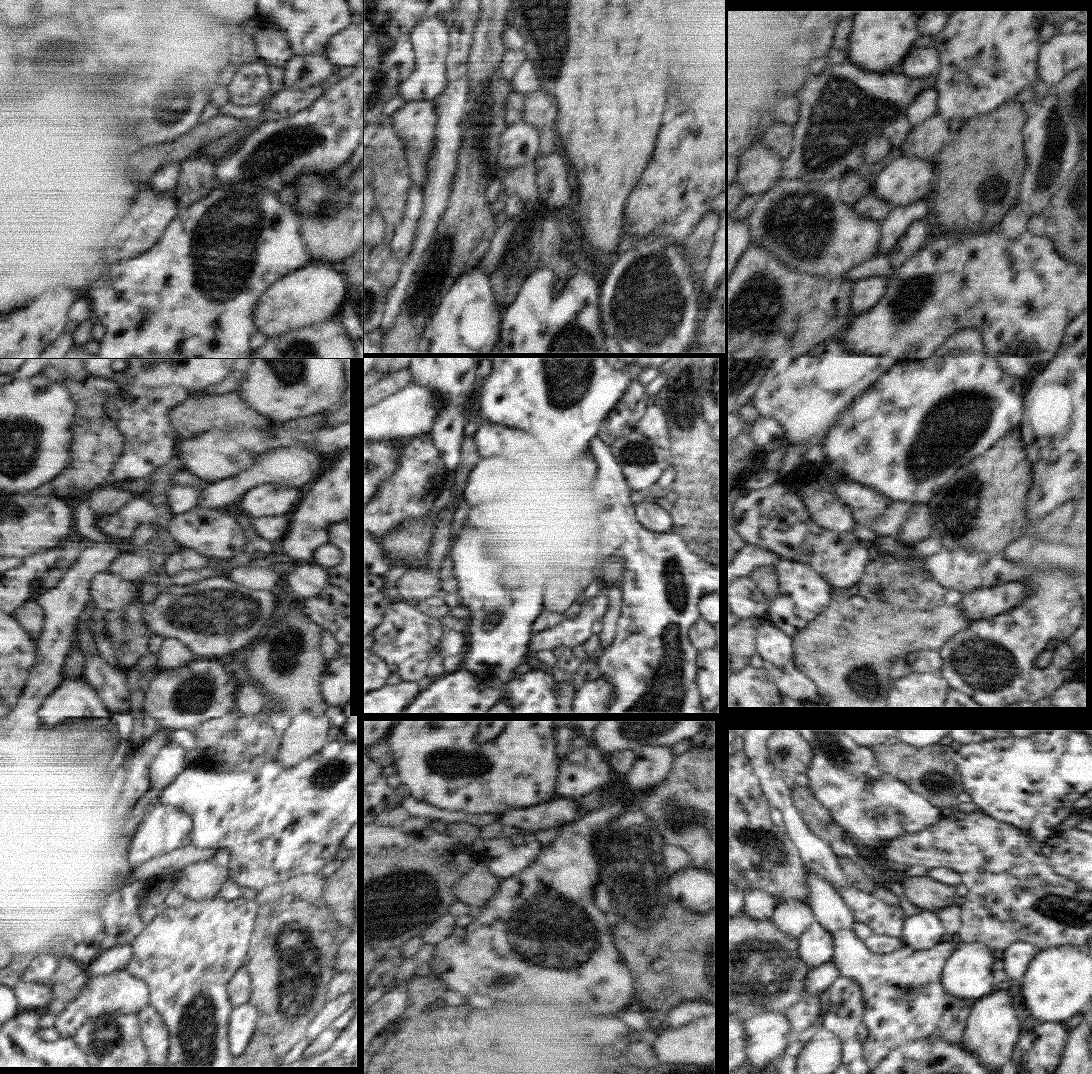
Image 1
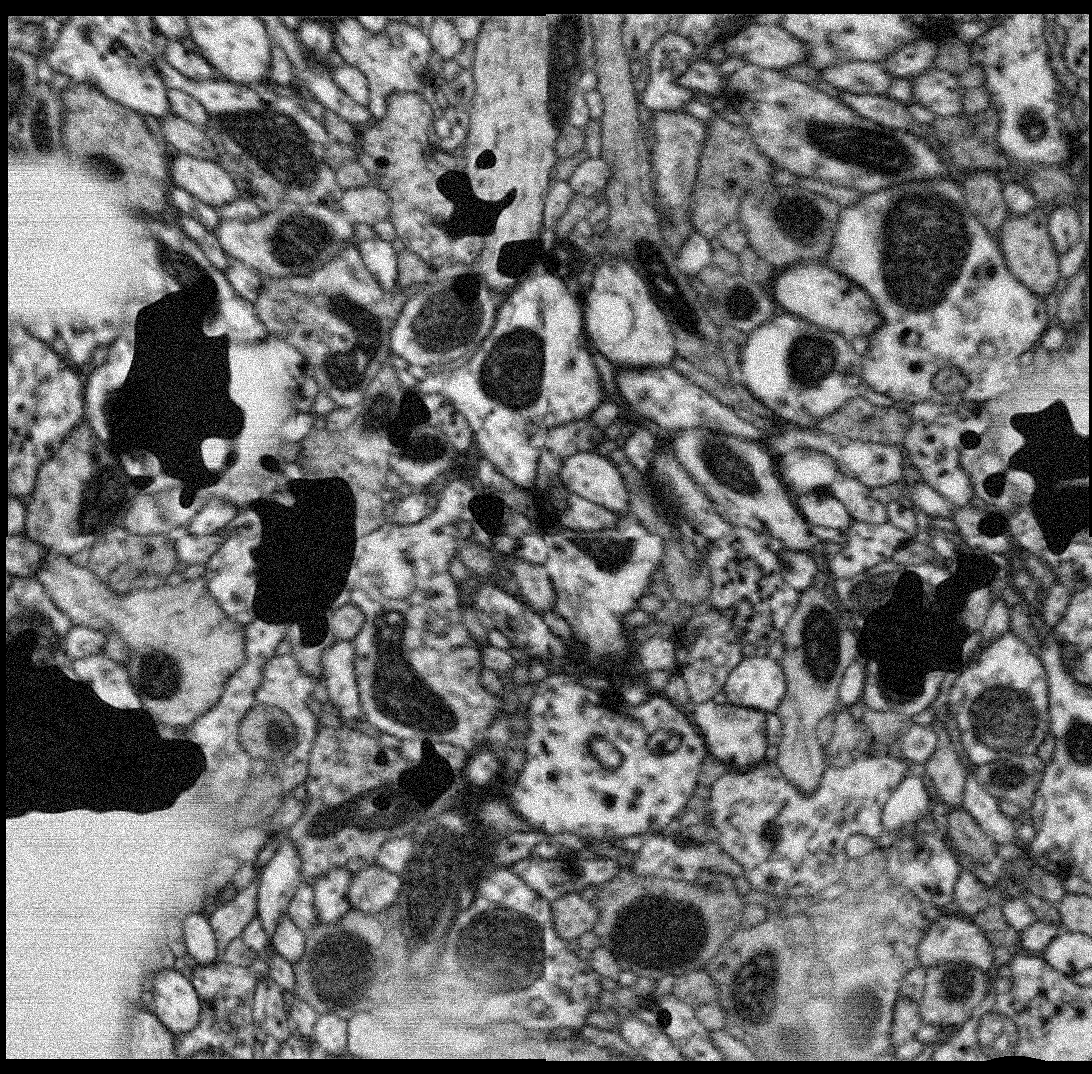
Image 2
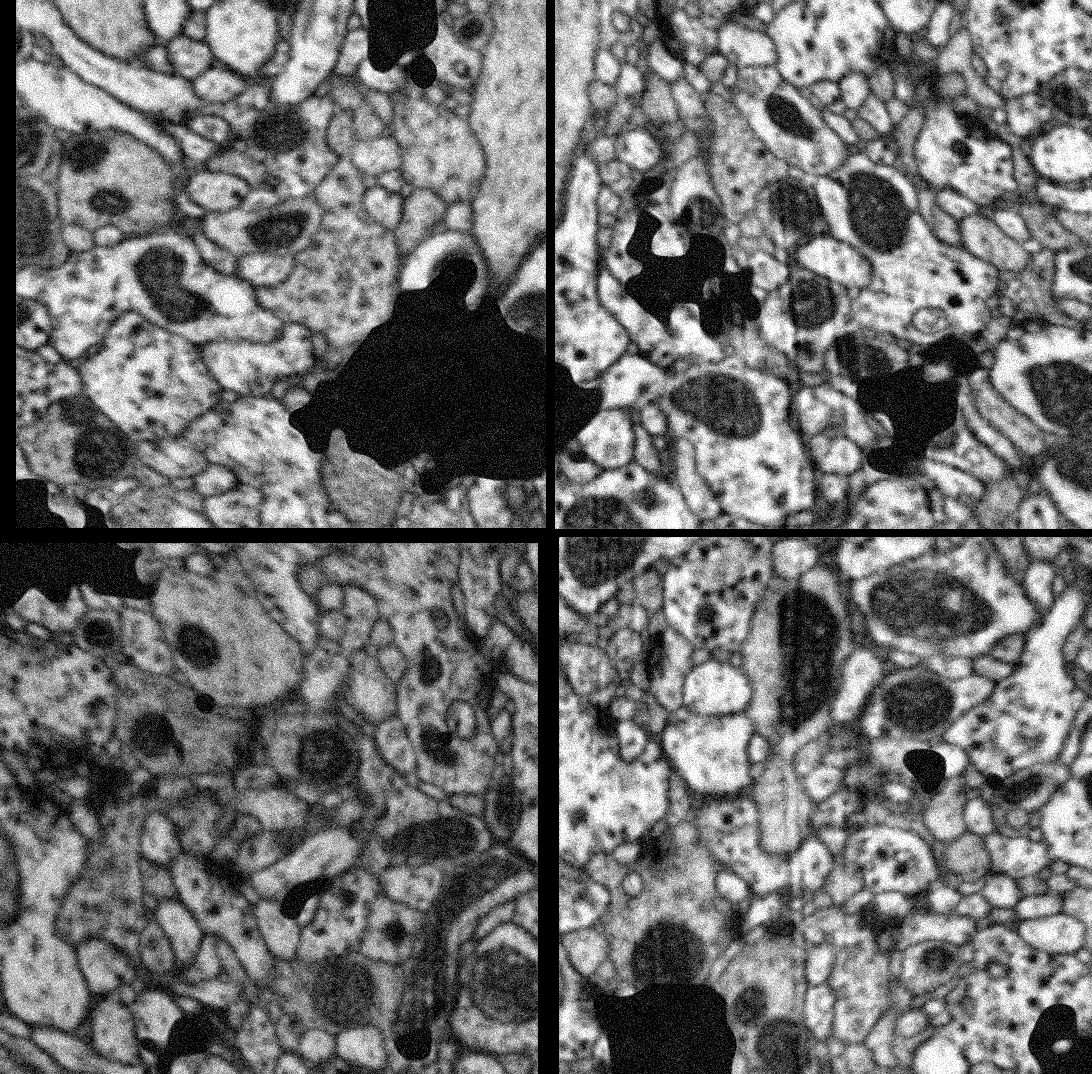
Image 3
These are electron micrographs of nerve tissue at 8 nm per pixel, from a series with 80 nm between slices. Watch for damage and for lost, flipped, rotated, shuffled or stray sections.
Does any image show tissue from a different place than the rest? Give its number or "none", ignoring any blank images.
none

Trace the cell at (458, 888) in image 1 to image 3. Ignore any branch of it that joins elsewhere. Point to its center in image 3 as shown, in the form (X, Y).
(586, 949)

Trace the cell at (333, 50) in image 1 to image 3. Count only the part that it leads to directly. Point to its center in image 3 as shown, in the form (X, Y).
(742, 47)

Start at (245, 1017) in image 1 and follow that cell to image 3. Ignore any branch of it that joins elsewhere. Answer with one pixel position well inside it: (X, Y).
(819, 1005)

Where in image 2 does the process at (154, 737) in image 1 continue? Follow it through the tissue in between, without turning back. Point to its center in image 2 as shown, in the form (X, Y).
(944, 770)

